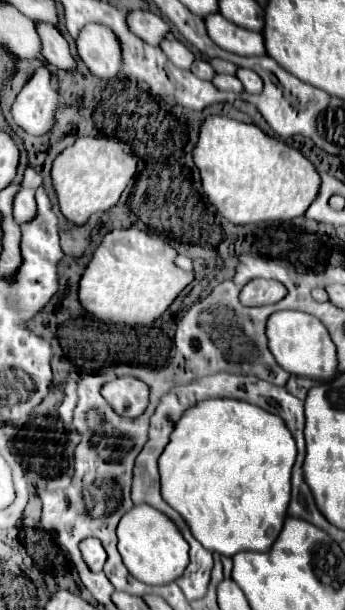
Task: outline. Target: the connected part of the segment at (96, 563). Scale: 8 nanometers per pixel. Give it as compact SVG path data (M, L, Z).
M85 538L81 544L79 544L79 550L83 554L83 560L85 564L89 566L91 572L99 572L103 570L103 564L107 560L107 554L101 546L101 542L97 538Z

